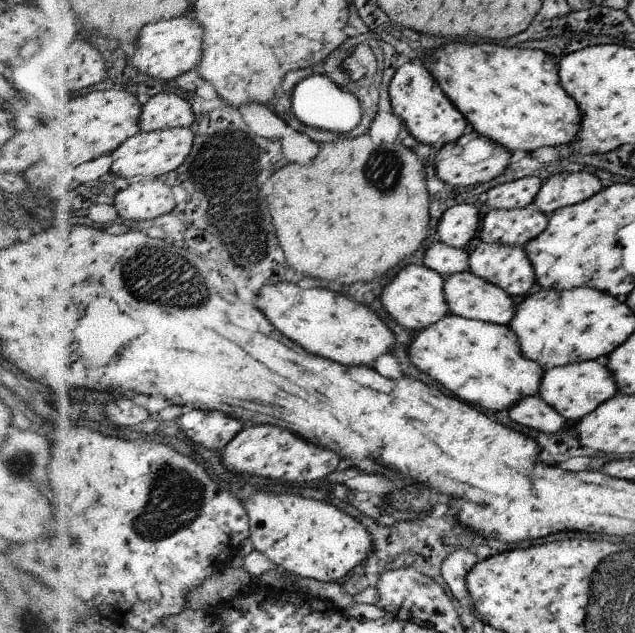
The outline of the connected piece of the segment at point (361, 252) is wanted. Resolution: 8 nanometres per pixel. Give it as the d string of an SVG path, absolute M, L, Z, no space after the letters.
M370 135L344 137L332 143L322 143L318 157L306 165L292 163L272 177L274 193L270 207L282 247L286 247L290 265L298 271L326 281L350 285L356 281L374 281L400 261L414 255L428 237L428 192L424 181L424 161L404 144L376 145Z

